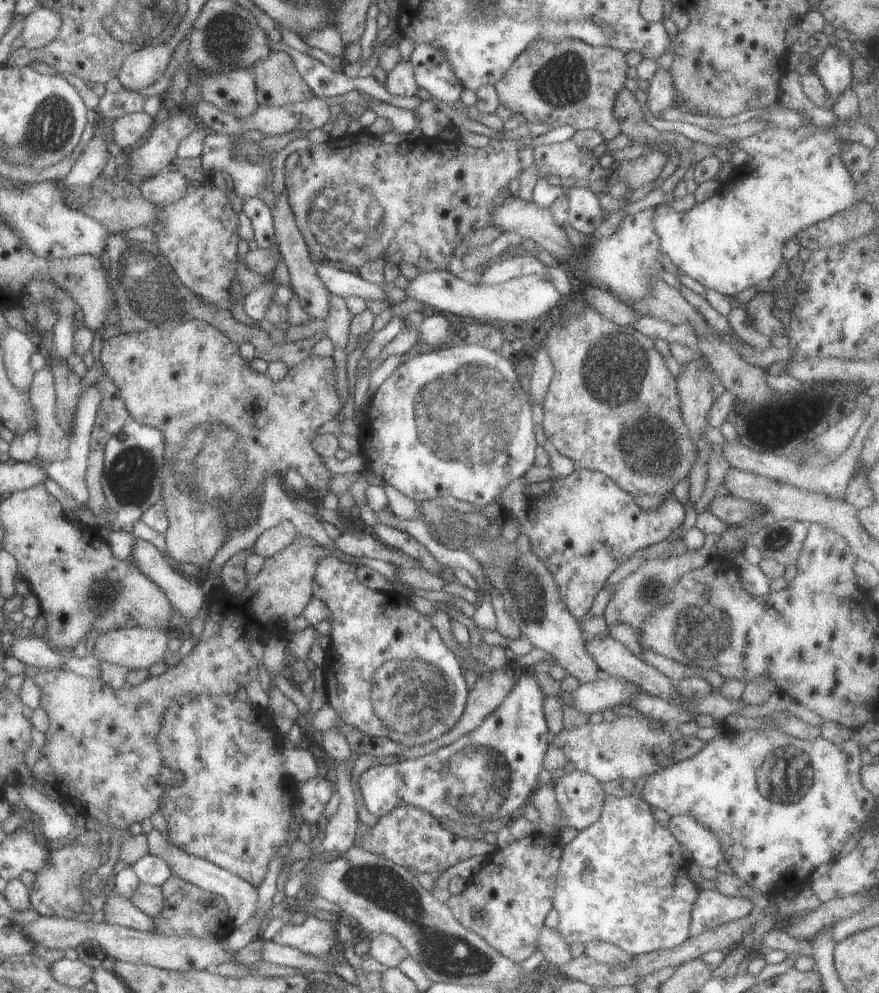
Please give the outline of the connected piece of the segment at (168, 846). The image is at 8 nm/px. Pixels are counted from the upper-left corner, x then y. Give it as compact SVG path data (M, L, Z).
M156 828L145 834L147 848L149 853L157 855L162 858L169 866L169 870L178 878L181 878L199 888L210 890L213 894L219 894L222 896L228 904L228 915L231 919L232 926L241 926L241 924L247 922L250 916L252 916L257 910L257 885L253 885L243 877L239 877L225 869L220 869L218 866L211 864L207 859L201 858L201 856L187 854L183 850L179 850L167 836L167 832L162 834Z

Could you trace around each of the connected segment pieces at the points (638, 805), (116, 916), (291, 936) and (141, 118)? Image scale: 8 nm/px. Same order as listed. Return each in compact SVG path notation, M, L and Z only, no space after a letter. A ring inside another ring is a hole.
M633 795L619 798L604 796L599 818L562 846L552 902L553 910L559 912L559 924L556 926L559 934L569 947L577 942L586 944L599 940L615 944L630 957L681 944L688 937L690 911L698 892L687 876L688 865L689 861L681 855L681 845L667 828L654 821L646 802ZM585 864L589 864L589 896L585 890L583 896L575 896L579 892L579 880Z
M111 873L102 884L100 892L105 895L101 910L103 910L104 922L110 925L119 925L125 928L133 928L139 932L154 934L151 919L141 910L137 910L129 900L119 896L115 890L114 874Z
M311 912L301 924L291 924L283 919L283 924L279 931L271 938L275 944L283 946L295 946L301 954L311 954L311 956L319 956L321 952L330 950L337 945L335 926L333 922L320 920L316 918L316 912Z
M143 111L117 117L117 120L111 126L113 144L123 149L133 148L151 132L156 119Z

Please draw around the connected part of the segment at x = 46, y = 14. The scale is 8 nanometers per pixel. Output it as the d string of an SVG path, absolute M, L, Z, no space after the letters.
M35 7L23 20L19 36L27 51L40 51L59 34L59 28L61 28L59 12L53 12L45 7Z

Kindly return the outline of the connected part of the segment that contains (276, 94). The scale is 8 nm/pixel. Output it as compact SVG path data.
M270 51L263 60L257 60L255 64L251 64L249 70L255 79L256 104L259 106L279 108L314 97L311 89L295 70L293 60L283 51Z

